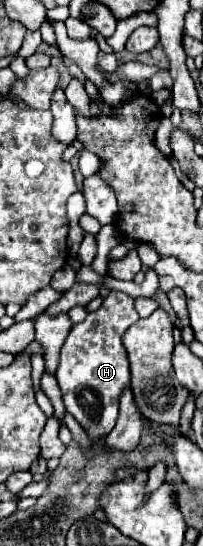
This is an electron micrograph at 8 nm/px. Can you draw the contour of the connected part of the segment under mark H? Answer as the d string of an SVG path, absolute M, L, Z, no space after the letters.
M109 292L97 312L87 314L81 324L71 328L67 342L59 354L59 366L55 378L59 382L63 402L67 412L75 416L75 420L97 438L101 434L109 434L115 426L119 412L119 392L123 386L129 386L129 358L123 348L123 332L139 320L139 314L133 308L133 298L123 292Z

